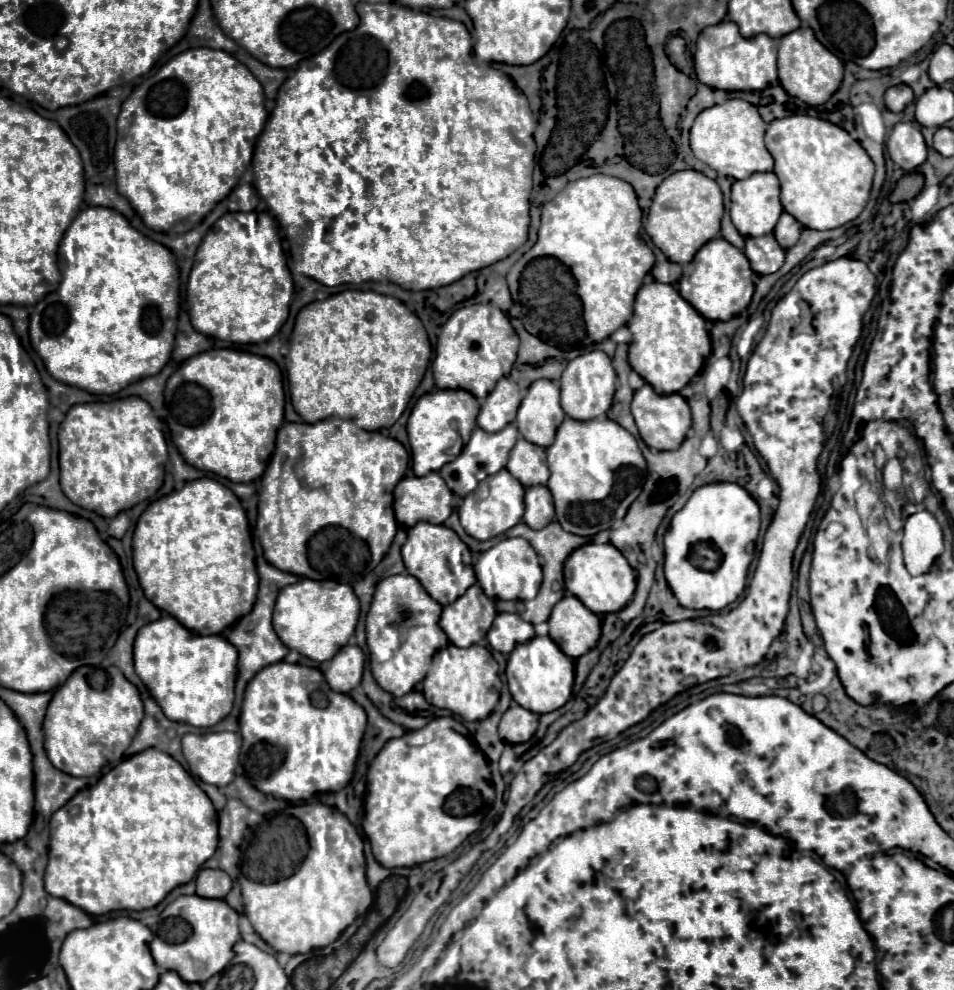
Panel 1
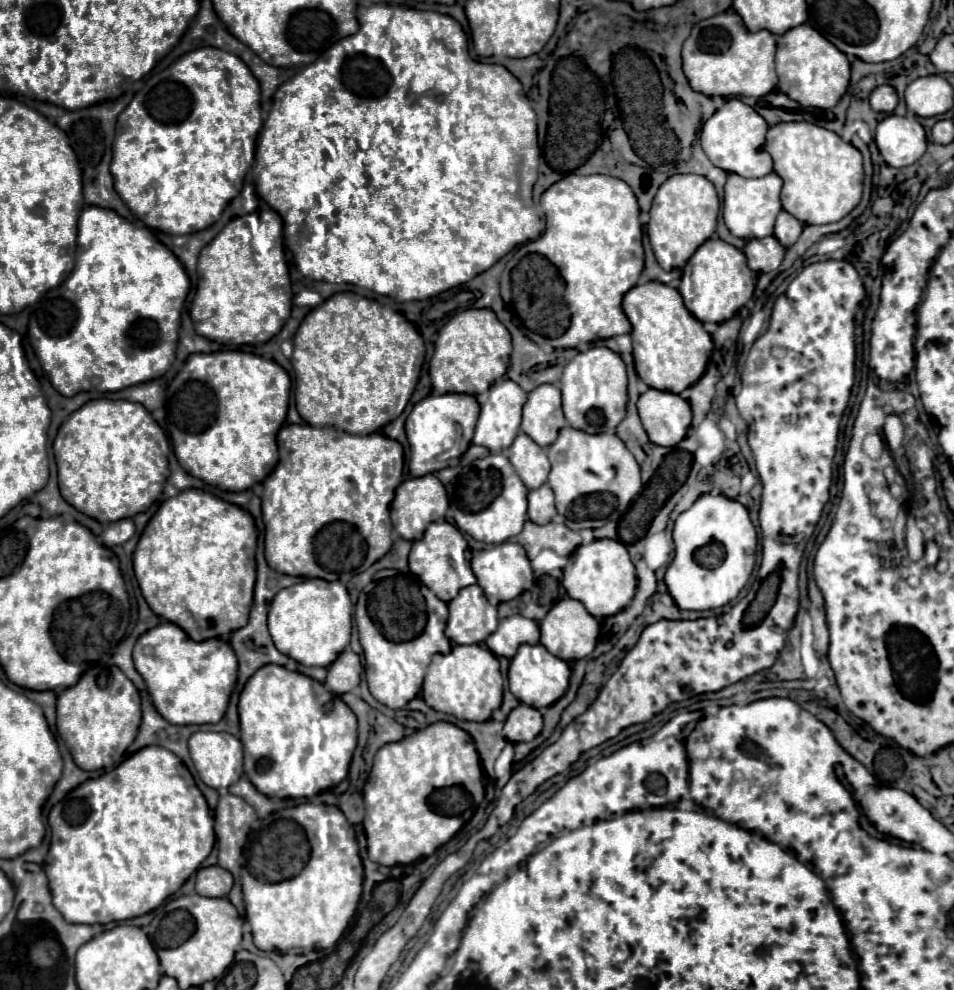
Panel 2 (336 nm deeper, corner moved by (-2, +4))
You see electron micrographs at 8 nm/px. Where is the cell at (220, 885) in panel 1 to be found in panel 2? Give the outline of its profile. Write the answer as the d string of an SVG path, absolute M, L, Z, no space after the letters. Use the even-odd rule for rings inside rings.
M220 866L200 868L196 872L196 892L200 896L226 896L232 888L232 874Z

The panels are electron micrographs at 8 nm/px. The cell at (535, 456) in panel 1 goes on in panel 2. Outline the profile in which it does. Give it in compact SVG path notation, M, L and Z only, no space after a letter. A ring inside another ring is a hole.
M520 432L516 436L514 444L504 454L508 456L508 460L512 462L514 470L518 472L518 476L522 478L522 482L528 490L534 490L548 480L550 462L548 462L546 450L540 448L524 432Z

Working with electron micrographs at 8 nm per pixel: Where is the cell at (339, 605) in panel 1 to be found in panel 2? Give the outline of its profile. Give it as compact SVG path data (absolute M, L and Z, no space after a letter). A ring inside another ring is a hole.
M308 578L280 590L268 612L268 630L278 650L304 666L330 666L350 644L352 602L342 582Z

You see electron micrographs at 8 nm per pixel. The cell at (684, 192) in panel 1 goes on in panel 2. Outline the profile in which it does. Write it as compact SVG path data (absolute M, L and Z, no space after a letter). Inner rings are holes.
M696 174L670 176L654 196L648 222L648 238L658 264L666 272L674 268L684 268L694 250L714 234L718 212L720 200L710 180Z

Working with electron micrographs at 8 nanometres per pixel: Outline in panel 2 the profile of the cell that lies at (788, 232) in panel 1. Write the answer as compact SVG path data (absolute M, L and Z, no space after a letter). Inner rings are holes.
M780 212L776 218L776 228L774 228L774 236L778 238L778 242L782 242L784 248L792 246L798 236L802 234L804 224L798 222L794 216L790 216L788 212Z

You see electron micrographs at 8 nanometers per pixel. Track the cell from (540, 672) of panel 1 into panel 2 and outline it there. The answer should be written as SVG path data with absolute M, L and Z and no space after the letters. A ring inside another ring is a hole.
M526 644L520 646L516 656L510 662L510 670L508 670L508 682L510 682L510 692L528 706L534 708L544 708L554 704L556 700L560 700L568 688L568 680L570 680L570 668L566 662L562 662L560 658L554 658L554 654L550 654L542 644Z

